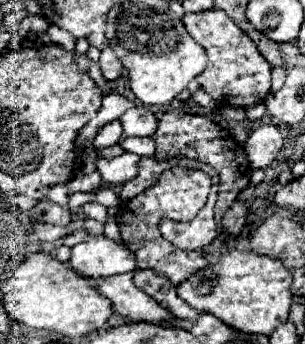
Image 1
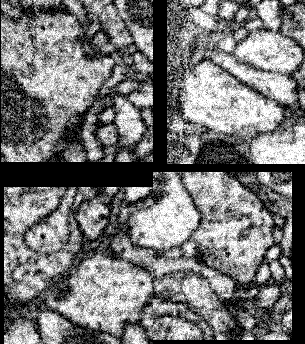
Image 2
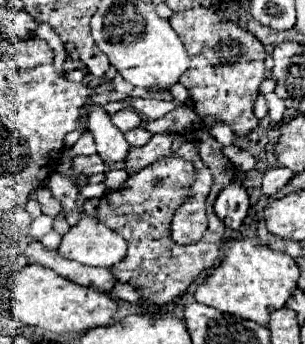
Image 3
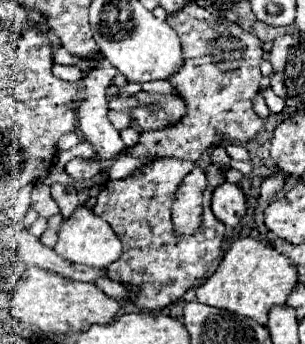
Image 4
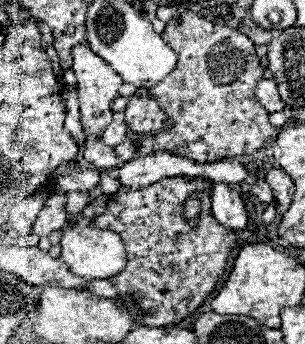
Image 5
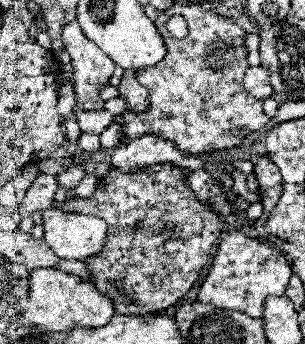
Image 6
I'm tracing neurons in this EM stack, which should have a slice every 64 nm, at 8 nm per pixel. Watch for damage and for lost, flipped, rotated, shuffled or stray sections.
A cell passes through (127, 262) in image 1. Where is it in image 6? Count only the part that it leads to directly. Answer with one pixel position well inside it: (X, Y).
(75, 237)

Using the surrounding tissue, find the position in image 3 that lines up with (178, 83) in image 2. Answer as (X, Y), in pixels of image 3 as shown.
(7, 285)

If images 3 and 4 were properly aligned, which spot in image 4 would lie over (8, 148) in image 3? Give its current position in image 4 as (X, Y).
(8, 148)

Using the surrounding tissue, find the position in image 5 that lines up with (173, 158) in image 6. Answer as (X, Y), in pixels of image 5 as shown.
(183, 170)

